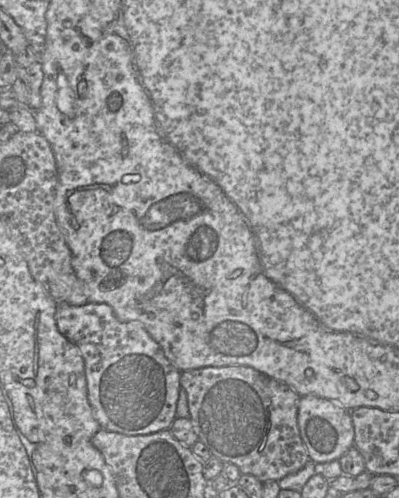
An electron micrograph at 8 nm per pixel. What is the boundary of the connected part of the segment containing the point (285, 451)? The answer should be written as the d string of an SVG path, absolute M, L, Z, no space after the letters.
M229 365L229 366L207 366L193 370L181 372L181 386L187 394L189 419L192 422L194 430L200 440L211 452L212 456L220 459L224 463L235 464L242 474L255 476L261 482L269 480L280 480L288 474L300 470L309 460L310 457L300 436L298 426L298 408L300 395L285 383L263 374L251 366L247 365Z

